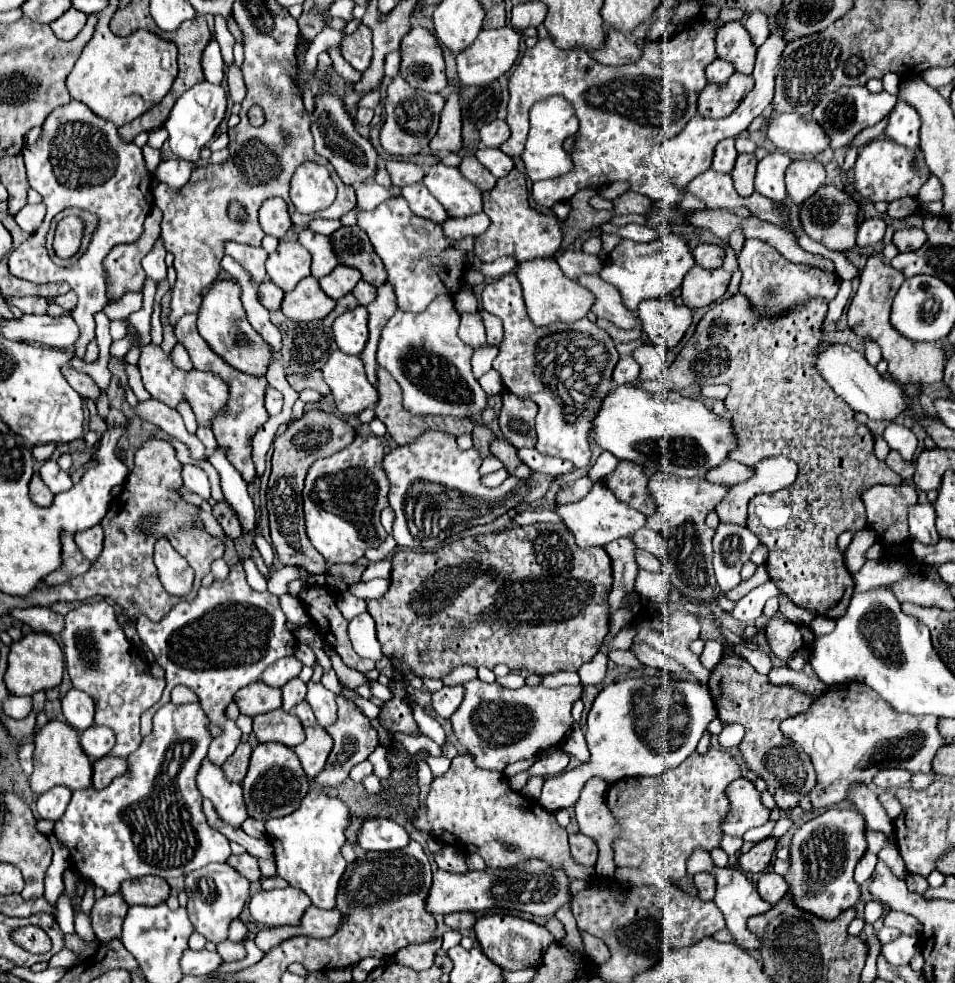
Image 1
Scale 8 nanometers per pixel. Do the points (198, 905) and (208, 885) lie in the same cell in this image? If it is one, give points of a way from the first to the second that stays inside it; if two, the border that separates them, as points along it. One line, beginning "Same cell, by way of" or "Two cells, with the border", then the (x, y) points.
Same cell, by way of (203, 897)

